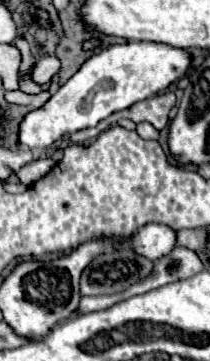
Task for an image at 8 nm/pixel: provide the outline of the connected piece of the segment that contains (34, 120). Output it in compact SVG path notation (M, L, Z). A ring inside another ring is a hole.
M153 42L113 44L93 54L41 108L25 114L19 124L19 144L29 150L49 148L65 134L91 128L113 112L125 110L177 82L189 70L189 54L179 48Z

